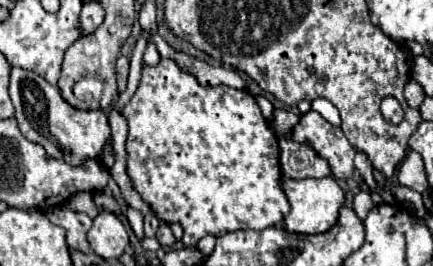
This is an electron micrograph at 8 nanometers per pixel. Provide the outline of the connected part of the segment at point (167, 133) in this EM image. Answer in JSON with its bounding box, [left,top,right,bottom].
[122,56,288,248]

